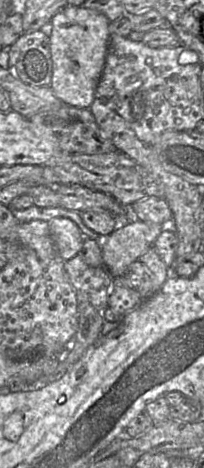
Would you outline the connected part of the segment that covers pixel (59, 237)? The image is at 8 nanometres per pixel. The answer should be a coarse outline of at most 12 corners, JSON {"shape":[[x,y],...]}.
{"shape":[[70,219],[48,221],[58,257],[67,261],[83,245]]}

